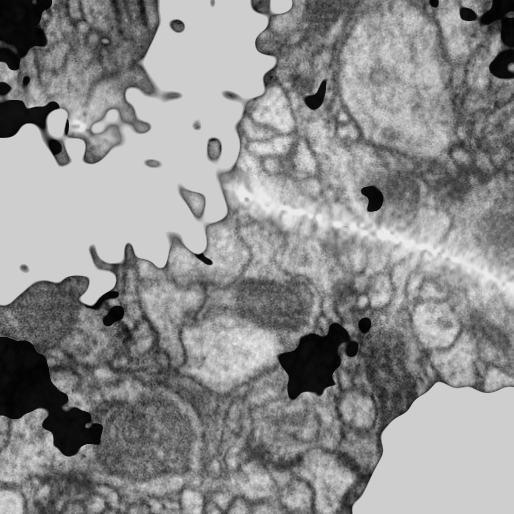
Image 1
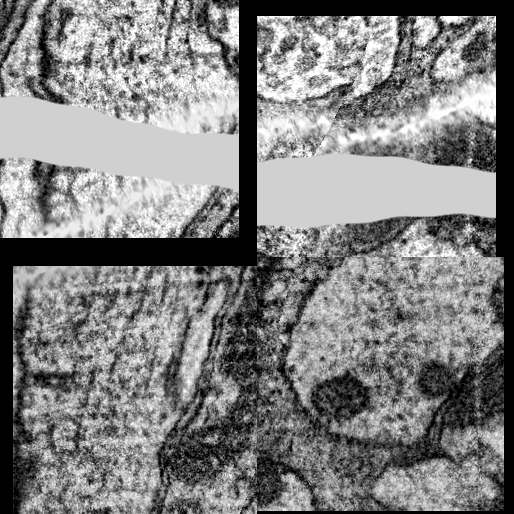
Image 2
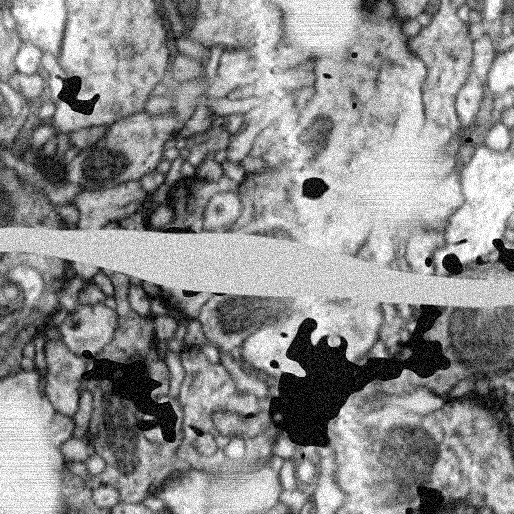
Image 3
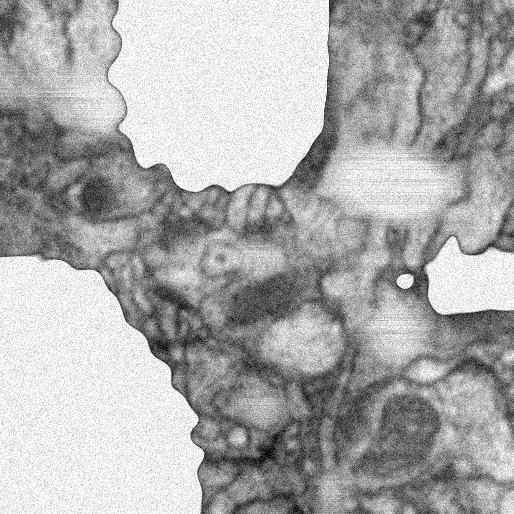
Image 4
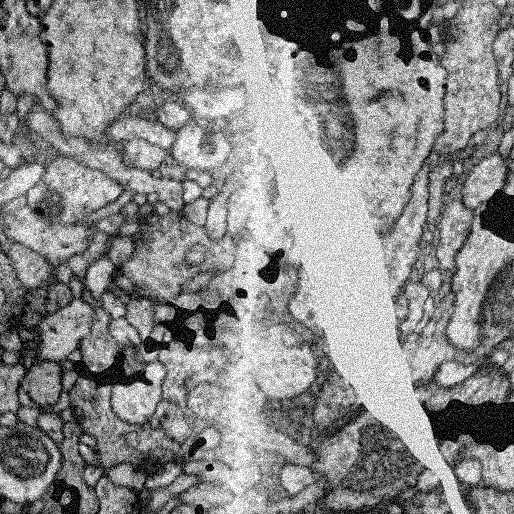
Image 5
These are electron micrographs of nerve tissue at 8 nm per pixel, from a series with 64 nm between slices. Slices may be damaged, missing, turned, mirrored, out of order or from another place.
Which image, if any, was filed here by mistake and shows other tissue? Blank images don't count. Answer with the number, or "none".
2

